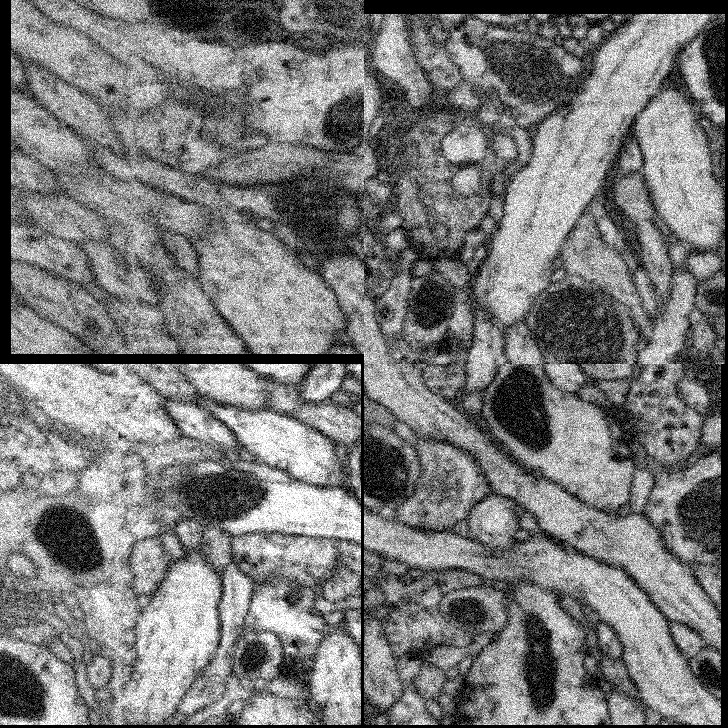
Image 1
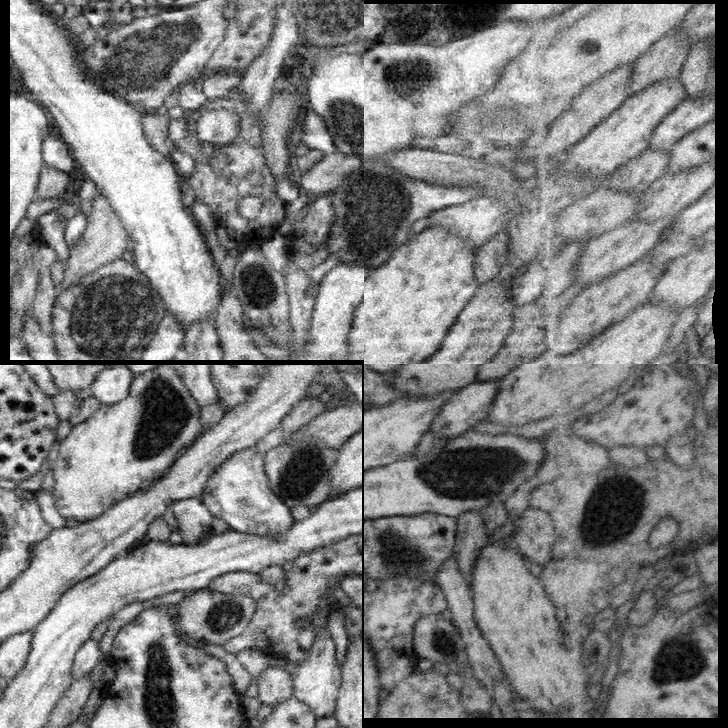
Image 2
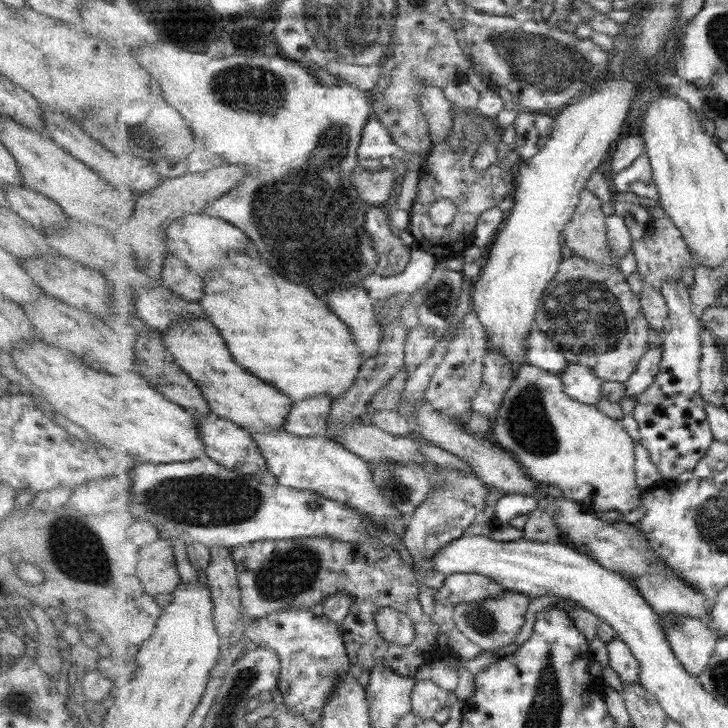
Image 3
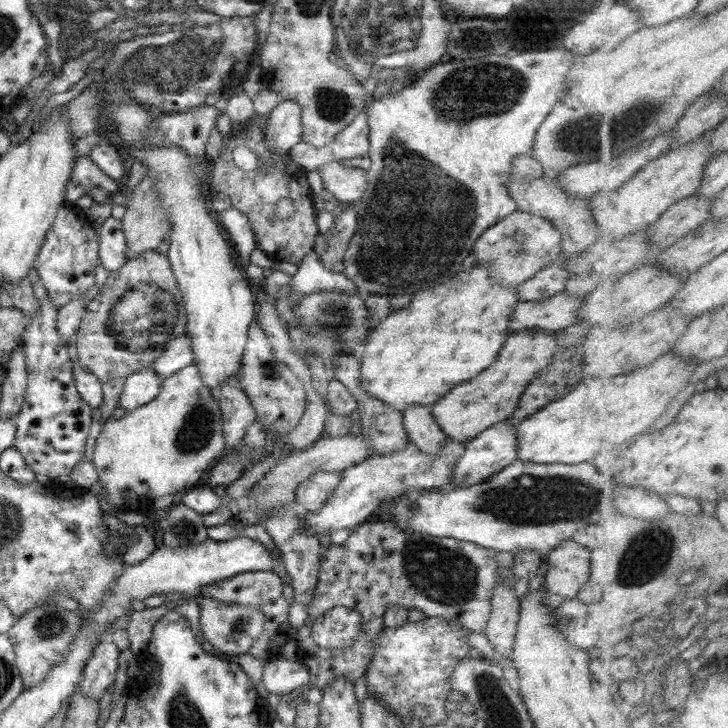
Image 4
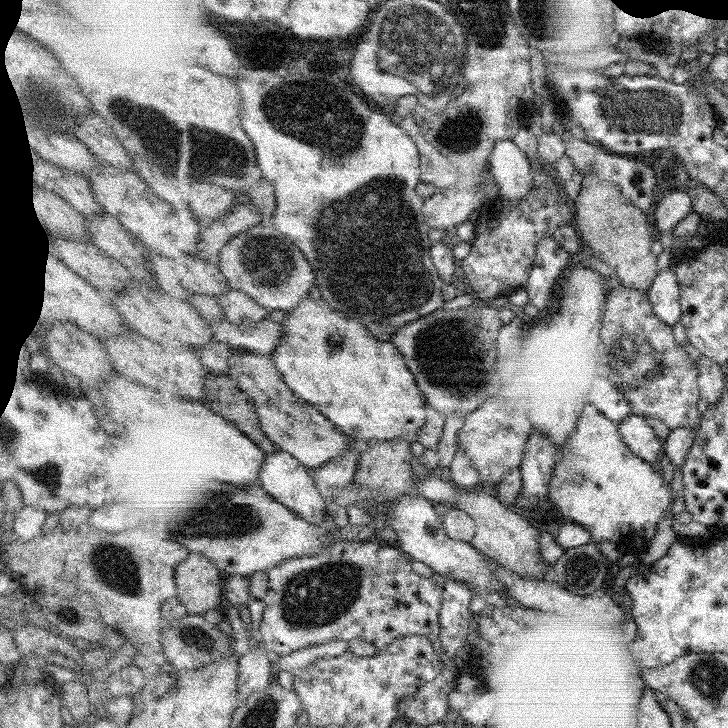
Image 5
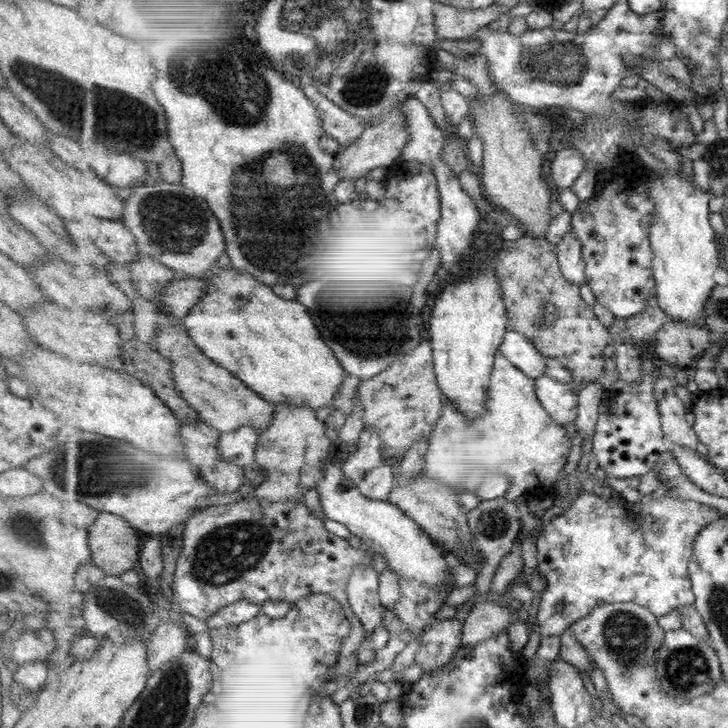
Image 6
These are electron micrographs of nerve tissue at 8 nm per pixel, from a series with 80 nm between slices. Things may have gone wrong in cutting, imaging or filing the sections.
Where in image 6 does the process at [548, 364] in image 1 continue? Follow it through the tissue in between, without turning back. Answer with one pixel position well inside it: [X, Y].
[560, 400]

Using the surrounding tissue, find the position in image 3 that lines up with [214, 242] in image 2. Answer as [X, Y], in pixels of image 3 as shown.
[478, 248]

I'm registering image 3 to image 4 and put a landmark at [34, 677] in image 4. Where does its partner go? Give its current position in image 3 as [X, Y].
[693, 677]

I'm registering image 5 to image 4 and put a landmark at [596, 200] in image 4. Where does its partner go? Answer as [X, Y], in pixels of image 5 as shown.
[189, 213]

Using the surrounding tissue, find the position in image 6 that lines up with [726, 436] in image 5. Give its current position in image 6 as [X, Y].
[635, 387]

